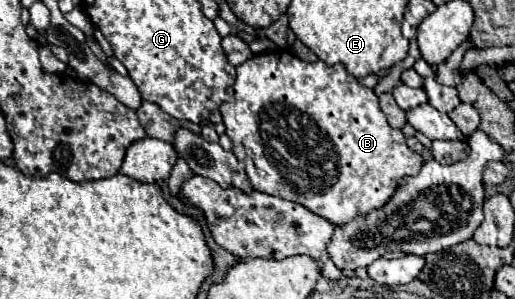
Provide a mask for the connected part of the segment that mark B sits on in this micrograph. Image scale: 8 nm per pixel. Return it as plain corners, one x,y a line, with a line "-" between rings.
275,50
275,52
261,52
261,54
255,54
253,58
249,58
247,62
243,62
239,68
237,68
237,78
235,78
235,84
227,88
227,94
231,94
231,100
223,102
219,106
219,112
223,116
223,124
227,126
227,136
231,138
233,142
233,154
239,158
239,162
245,164
245,174
251,182
251,186
263,194
271,194
271,196
279,196
279,198
285,198
285,200
291,200
295,204
301,204
305,206
307,210
311,210
313,214
319,214
323,218
327,218
331,224
335,226
343,226
351,220
355,220
357,216
367,216
371,210
379,210
383,204
387,204
391,200
391,194
395,194
397,186
399,186
399,180
403,176
415,176
421,166
423,166
423,158
421,154
415,154
413,150
407,148
405,144
405,136
401,130
395,130
389,126
385,114
381,112
379,108
379,100
375,96
373,90
365,88
365,86
359,86
357,78
351,76
347,72
347,68
343,64
335,64
335,66
329,66
325,64
323,60
317,60
317,62
303,62
299,60
293,52
287,52
287,50

